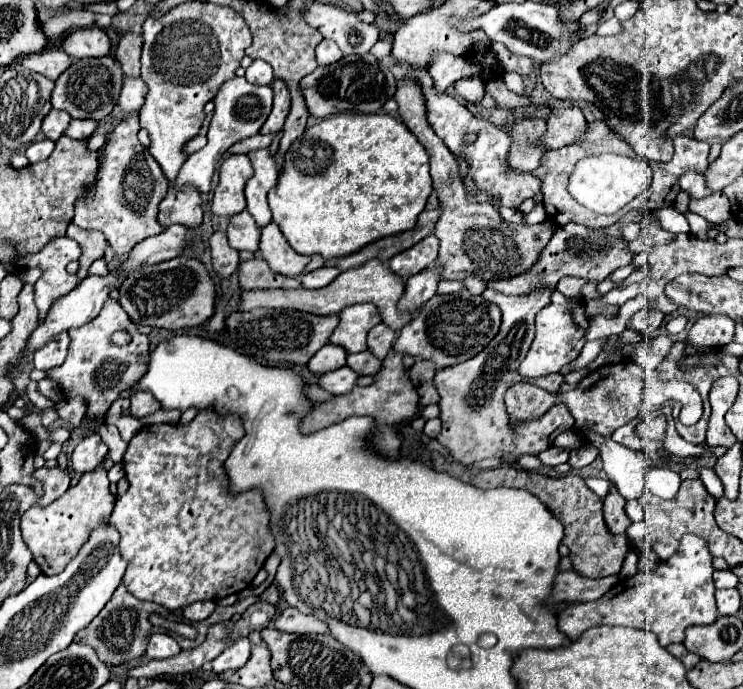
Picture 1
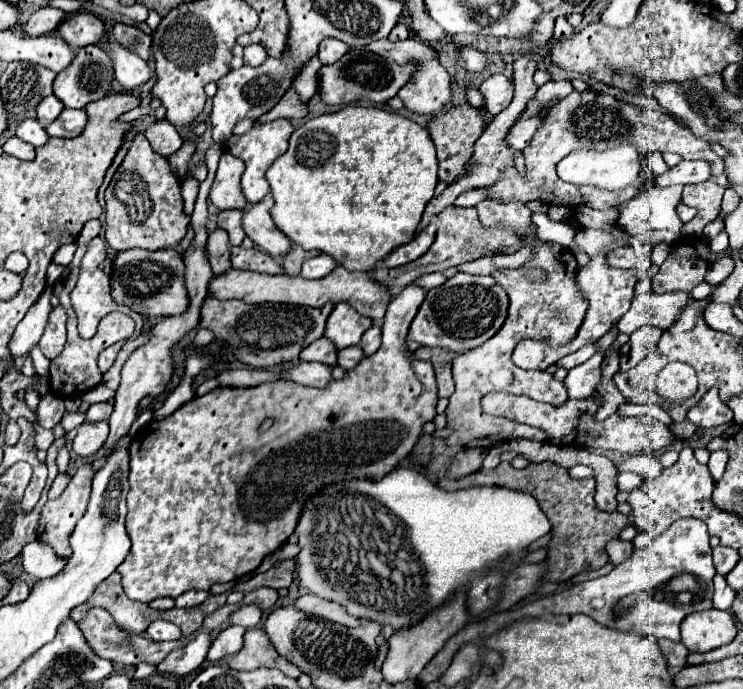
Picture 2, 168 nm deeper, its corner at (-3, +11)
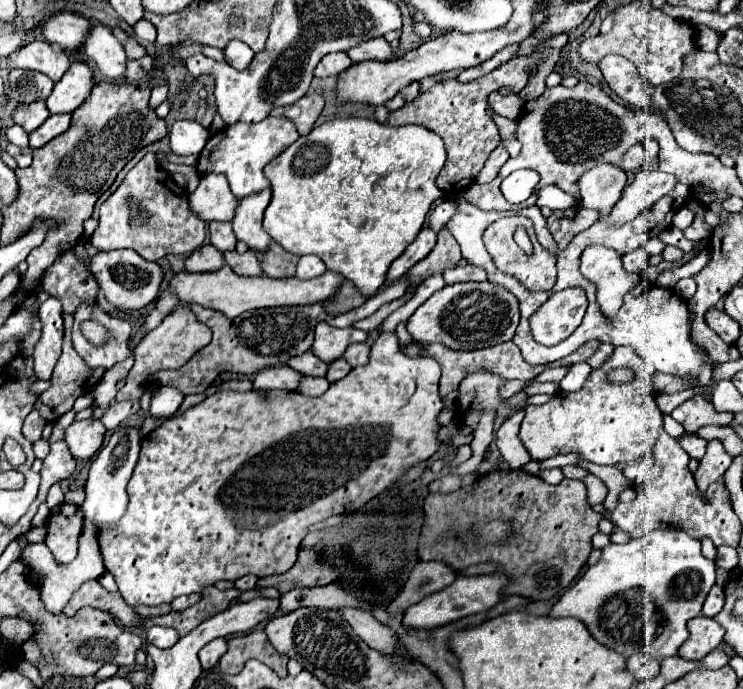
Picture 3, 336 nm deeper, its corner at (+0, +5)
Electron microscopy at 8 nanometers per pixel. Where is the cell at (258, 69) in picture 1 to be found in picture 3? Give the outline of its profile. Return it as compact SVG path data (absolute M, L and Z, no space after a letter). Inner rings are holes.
M231 40L223 48L223 54L225 54L225 62L229 66L233 66L235 70L245 70L249 66L249 62L253 60L253 56L255 56L255 52L241 40Z

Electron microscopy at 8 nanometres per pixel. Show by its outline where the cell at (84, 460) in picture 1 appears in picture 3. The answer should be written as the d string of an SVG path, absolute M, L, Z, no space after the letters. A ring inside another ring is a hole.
M75 420L65 428L65 442L77 460L89 460L97 454L105 438L105 426L101 420Z

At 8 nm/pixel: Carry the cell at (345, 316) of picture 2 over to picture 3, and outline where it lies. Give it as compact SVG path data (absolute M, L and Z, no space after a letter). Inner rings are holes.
M325 322L317 324L315 328L315 340L311 350L319 354L319 358L327 364L341 358L345 348L353 342L363 342L367 338L367 332L357 328L333 328Z

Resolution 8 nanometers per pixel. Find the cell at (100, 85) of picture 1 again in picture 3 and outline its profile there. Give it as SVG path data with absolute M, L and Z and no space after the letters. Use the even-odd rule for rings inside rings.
M73 62L67 74L55 84L51 96L45 100L51 114L71 114L85 102L93 88L93 70L85 62Z

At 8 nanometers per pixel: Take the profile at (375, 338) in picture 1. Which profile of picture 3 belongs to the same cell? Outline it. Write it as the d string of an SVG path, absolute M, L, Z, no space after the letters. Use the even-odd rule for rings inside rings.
M361 342L361 344L351 344L351 346L345 350L343 358L351 364L351 368L363 366L363 364L367 364L367 360L369 360L369 346L367 346L365 342Z

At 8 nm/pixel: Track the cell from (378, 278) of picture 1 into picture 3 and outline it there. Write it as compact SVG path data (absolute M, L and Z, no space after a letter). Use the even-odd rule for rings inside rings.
M223 266L217 272L177 272L169 278L169 290L179 298L179 302L199 304L211 310L217 310L229 318L235 318L247 310L255 308L275 308L275 306L305 306L317 304L335 294L343 276L337 272L325 272L313 280L299 278L267 278L267 276L237 276L229 266Z

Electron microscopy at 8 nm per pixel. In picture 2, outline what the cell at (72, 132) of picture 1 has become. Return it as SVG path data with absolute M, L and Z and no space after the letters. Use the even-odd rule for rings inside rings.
M64 108L64 112L58 116L58 120L54 124L50 124L46 128L46 132L50 136L74 138L84 130L86 122L88 122L88 116L86 116L84 110L68 110L68 108Z

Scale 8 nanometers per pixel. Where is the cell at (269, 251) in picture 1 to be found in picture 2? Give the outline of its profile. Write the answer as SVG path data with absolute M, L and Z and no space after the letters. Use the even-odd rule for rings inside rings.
M268 194L262 202L252 204L244 210L244 232L248 238L254 240L254 244L268 252L274 260L280 260L280 256L284 256L284 252L288 252L288 248L292 246L292 242L284 236L284 232L280 232L270 216L270 210L274 206L272 196Z

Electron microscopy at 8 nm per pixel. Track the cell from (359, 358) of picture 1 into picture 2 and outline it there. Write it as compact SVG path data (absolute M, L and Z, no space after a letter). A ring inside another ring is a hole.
M350 346L338 352L338 366L342 366L344 370L352 370L356 368L356 364L360 364L362 358L364 358L364 350L358 346Z

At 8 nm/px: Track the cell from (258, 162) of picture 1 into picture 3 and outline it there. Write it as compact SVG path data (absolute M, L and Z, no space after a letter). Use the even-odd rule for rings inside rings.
M267 116L255 124L235 122L235 124L225 126L223 130L215 132L207 140L207 144L197 160L197 170L199 170L199 174L225 174L229 180L231 192L237 198L245 198L249 194L269 188L269 180L263 174L265 164L271 162L273 158L277 158L297 138L299 138L299 132L295 130L293 122L289 122L289 118Z

